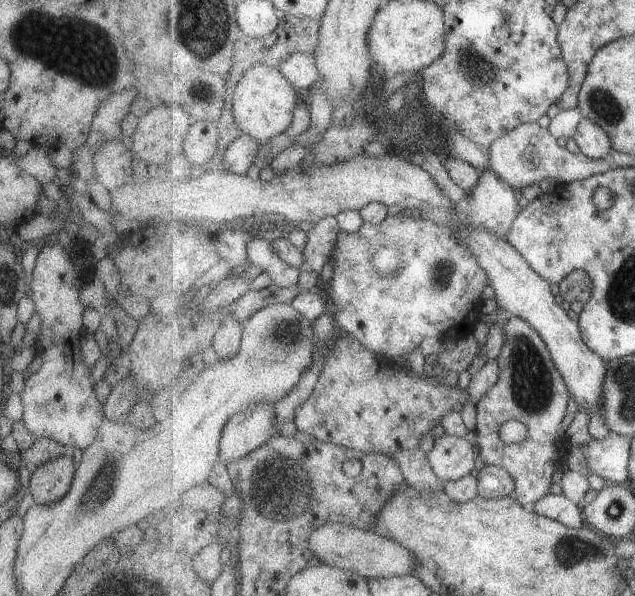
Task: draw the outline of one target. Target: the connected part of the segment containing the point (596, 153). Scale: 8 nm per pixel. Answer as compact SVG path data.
M588 118L578 125L573 139L580 152L594 159L608 157L610 151L615 150L608 133L600 125L596 125L596 122L590 121Z

